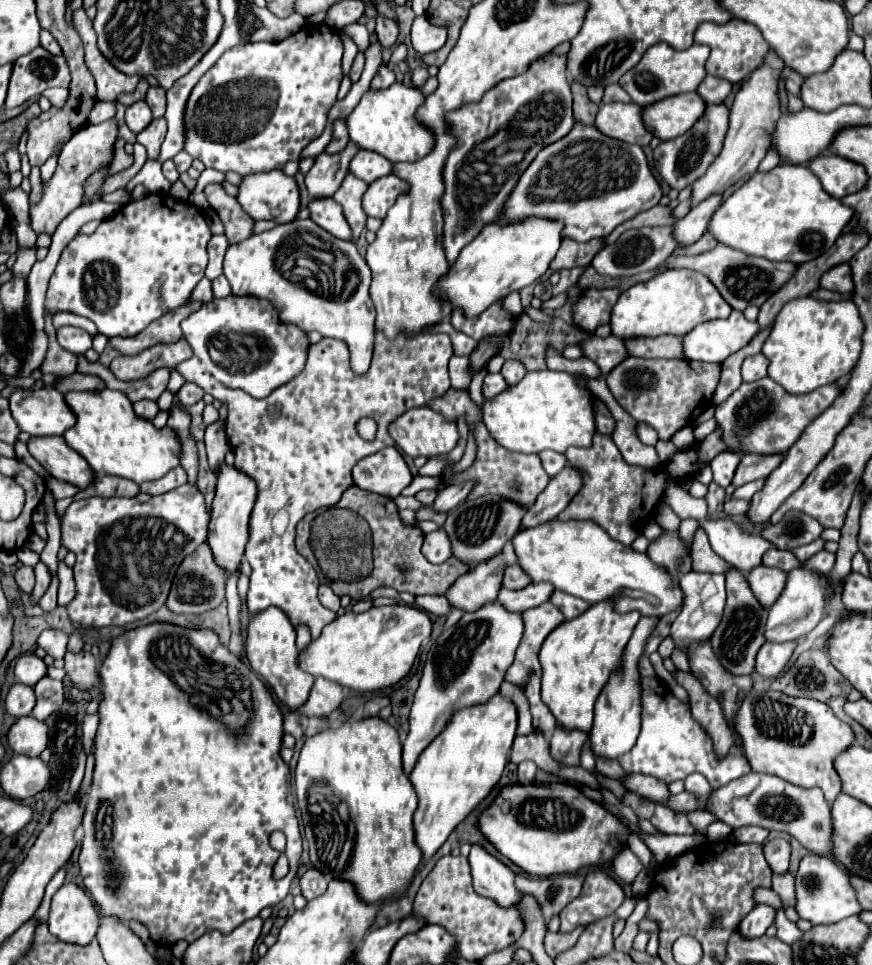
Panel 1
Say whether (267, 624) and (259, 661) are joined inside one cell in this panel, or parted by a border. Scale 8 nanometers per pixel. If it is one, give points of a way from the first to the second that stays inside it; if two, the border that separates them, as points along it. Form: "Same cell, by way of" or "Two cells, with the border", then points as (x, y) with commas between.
Same cell, by way of (267, 645)

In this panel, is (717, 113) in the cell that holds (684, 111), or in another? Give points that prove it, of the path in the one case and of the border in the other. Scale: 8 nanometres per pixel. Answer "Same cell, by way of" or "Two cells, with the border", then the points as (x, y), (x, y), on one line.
Two cells, with the border (663, 141), (673, 140), (689, 132), (689, 129), (692, 129), (692, 126), (704, 115), (707, 104)

